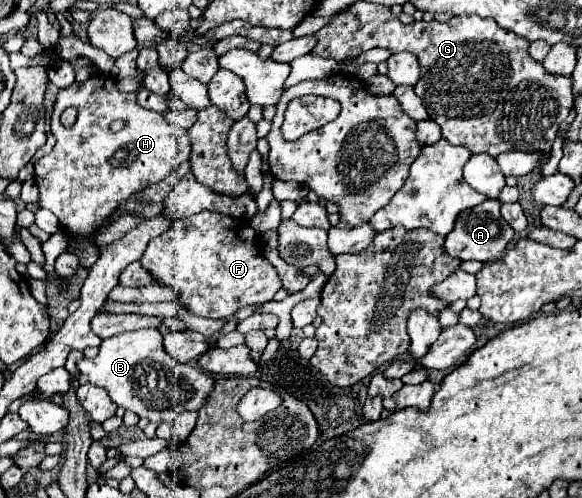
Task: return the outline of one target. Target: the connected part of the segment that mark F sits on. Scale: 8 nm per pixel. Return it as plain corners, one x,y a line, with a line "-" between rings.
199,212
171,226
153,238
143,252
141,264
163,284
181,292
181,304
203,318
227,318
237,310
273,300
281,288
281,278
259,252
259,240
247,220

